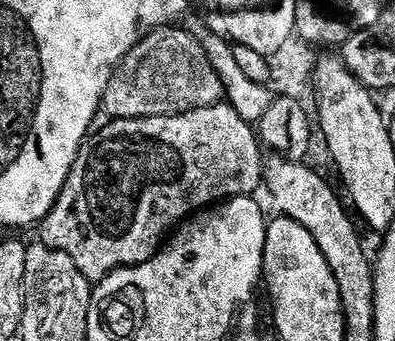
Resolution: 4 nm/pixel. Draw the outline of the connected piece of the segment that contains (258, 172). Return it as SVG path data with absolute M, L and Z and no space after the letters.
M232 106L198 108L165 118L118 118L107 124L100 134L93 133L80 147L52 211L38 226L39 241L70 256L74 268L89 283L98 283L125 266L149 262L160 253L174 228L197 212L230 198L255 195L255 190L261 189L266 165L265 159L260 159L262 143L257 131Z

